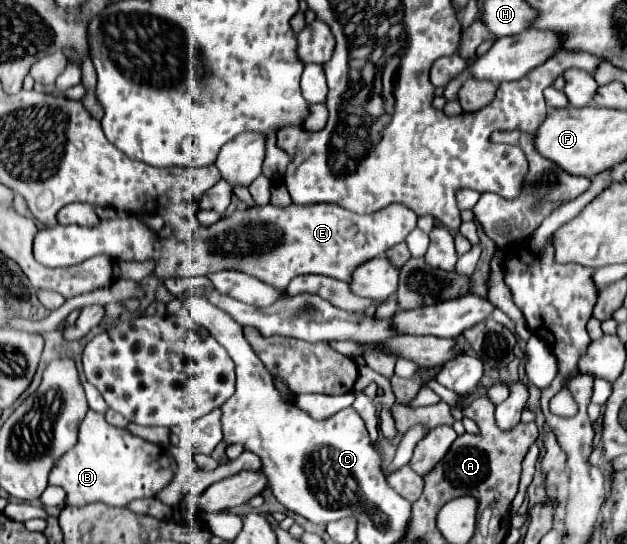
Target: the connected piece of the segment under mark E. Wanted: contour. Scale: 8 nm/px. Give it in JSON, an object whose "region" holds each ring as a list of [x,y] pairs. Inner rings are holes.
{"region":[[[181,201],[171,207],[171,227],[173,235],[161,239],[135,215],[99,219],[95,227],[57,225],[53,229],[41,229],[35,235],[33,255],[45,267],[71,267],[95,255],[139,263],[153,259],[153,275],[161,281],[171,277],[207,277],[223,269],[233,269],[285,291],[293,277],[305,273],[351,281],[351,269],[371,257],[385,255],[387,249],[401,243],[417,227],[417,215],[403,205],[389,205],[373,215],[355,215],[335,203],[291,203],[287,207],[269,203],[237,209],[217,223],[203,227],[197,221],[195,207]]]}

